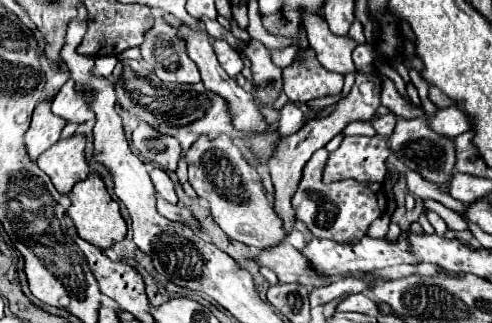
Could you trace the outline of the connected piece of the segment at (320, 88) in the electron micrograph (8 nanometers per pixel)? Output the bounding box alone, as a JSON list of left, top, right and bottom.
[283,49,343,101]

